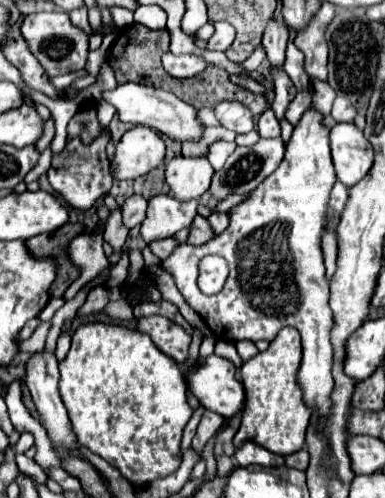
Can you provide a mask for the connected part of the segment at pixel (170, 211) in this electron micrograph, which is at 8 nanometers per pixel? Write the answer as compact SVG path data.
M157 194L147 200L147 218L141 224L143 240L159 240L189 228L197 214L197 200L181 202L171 194Z

